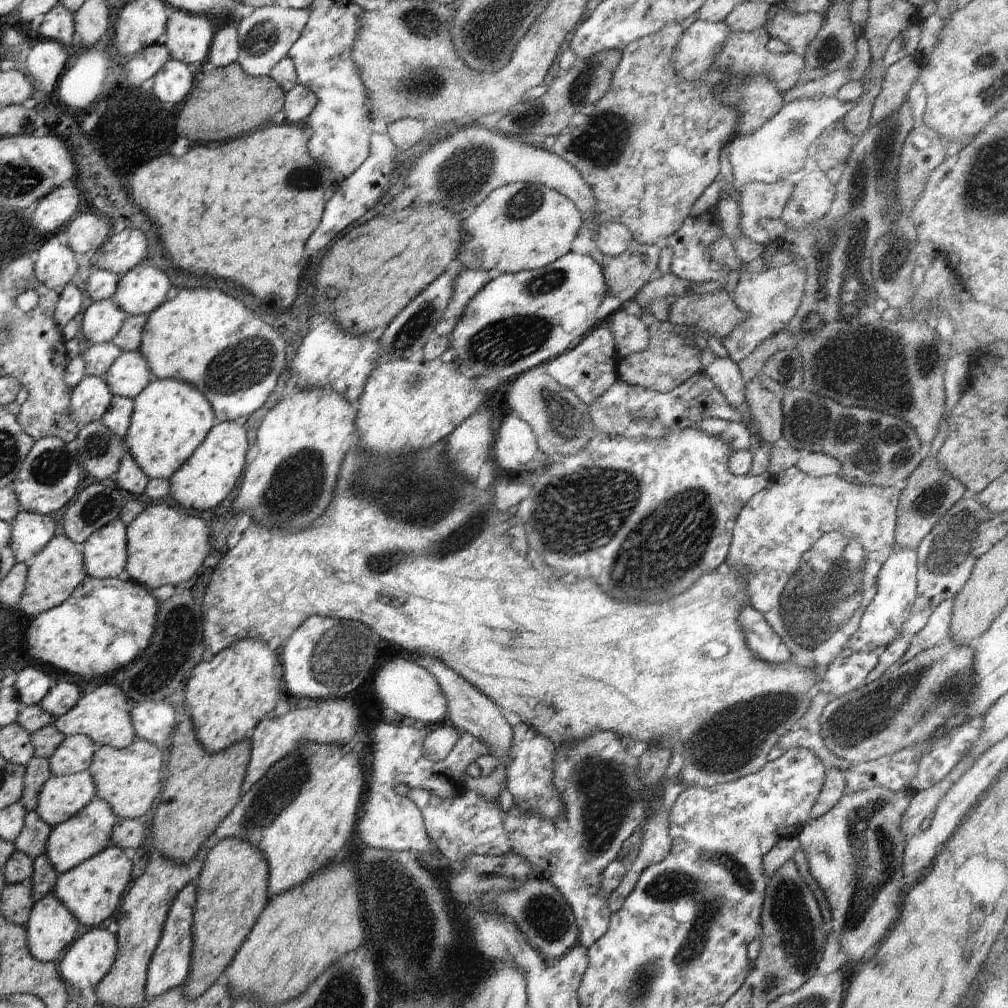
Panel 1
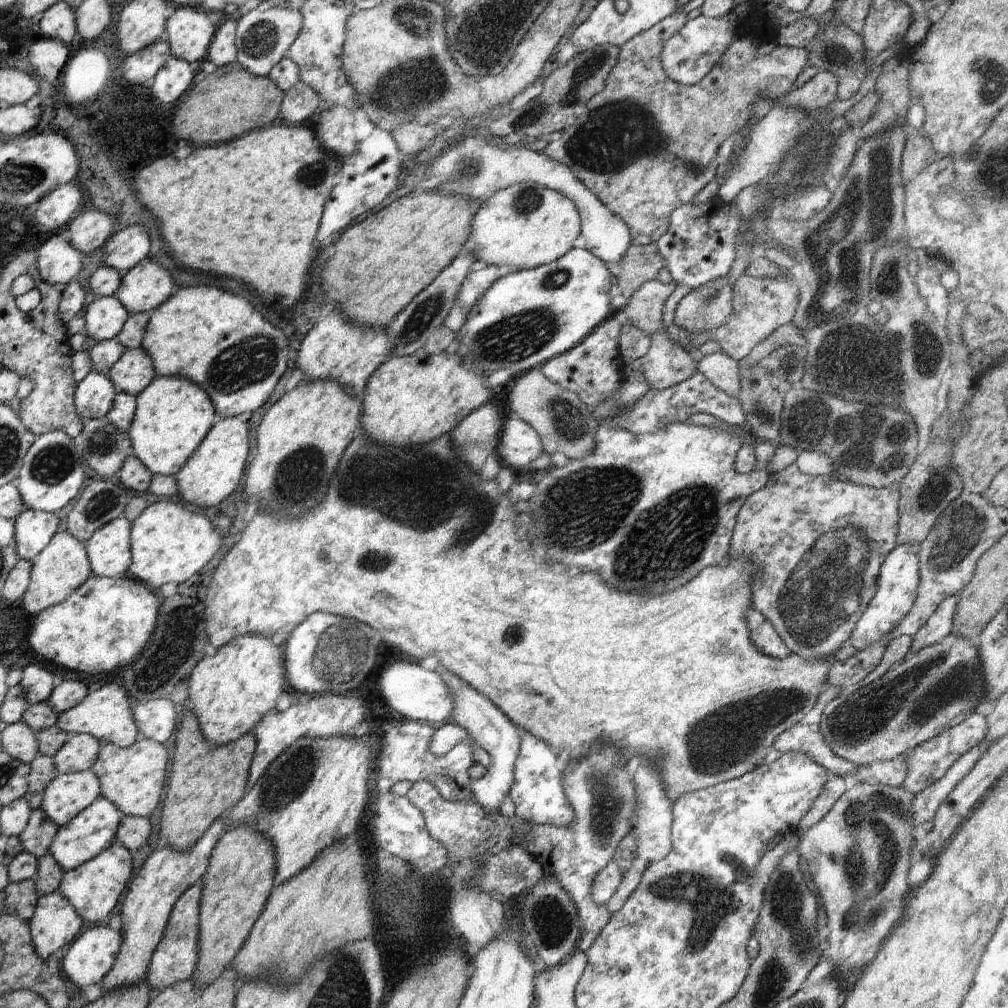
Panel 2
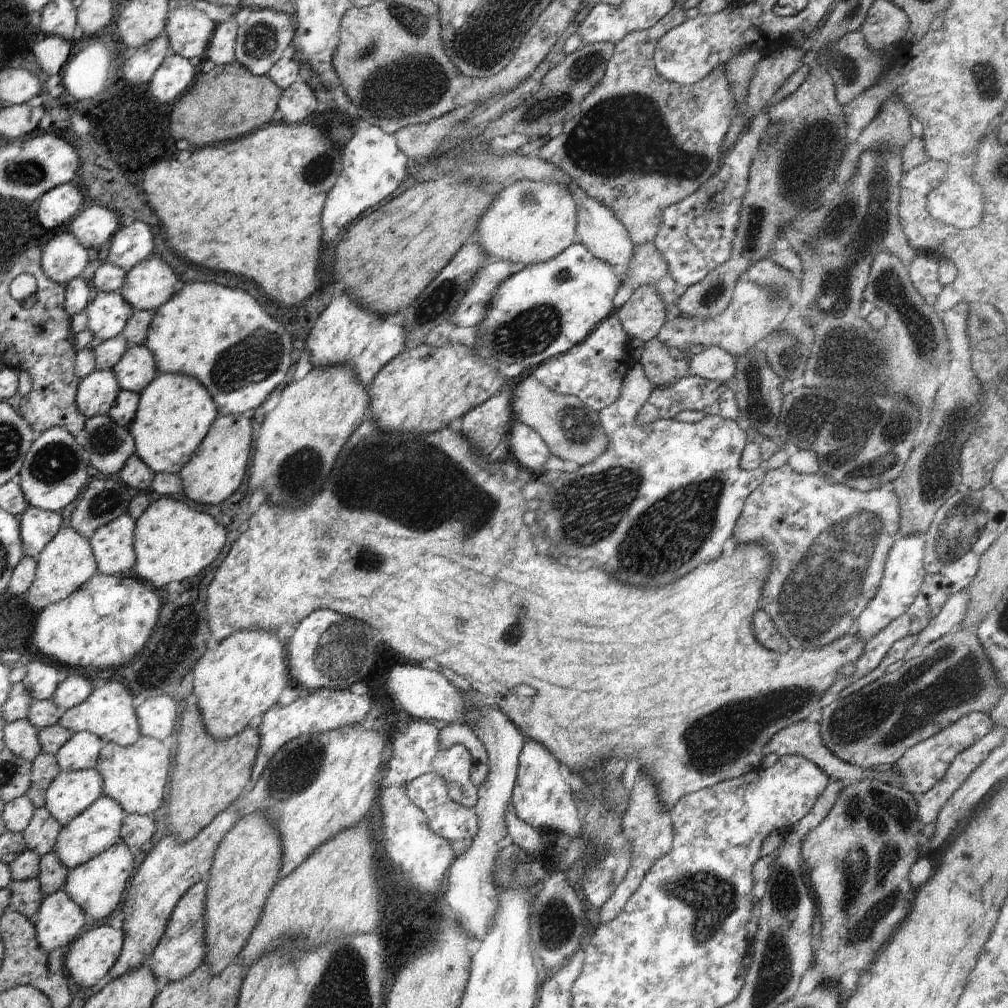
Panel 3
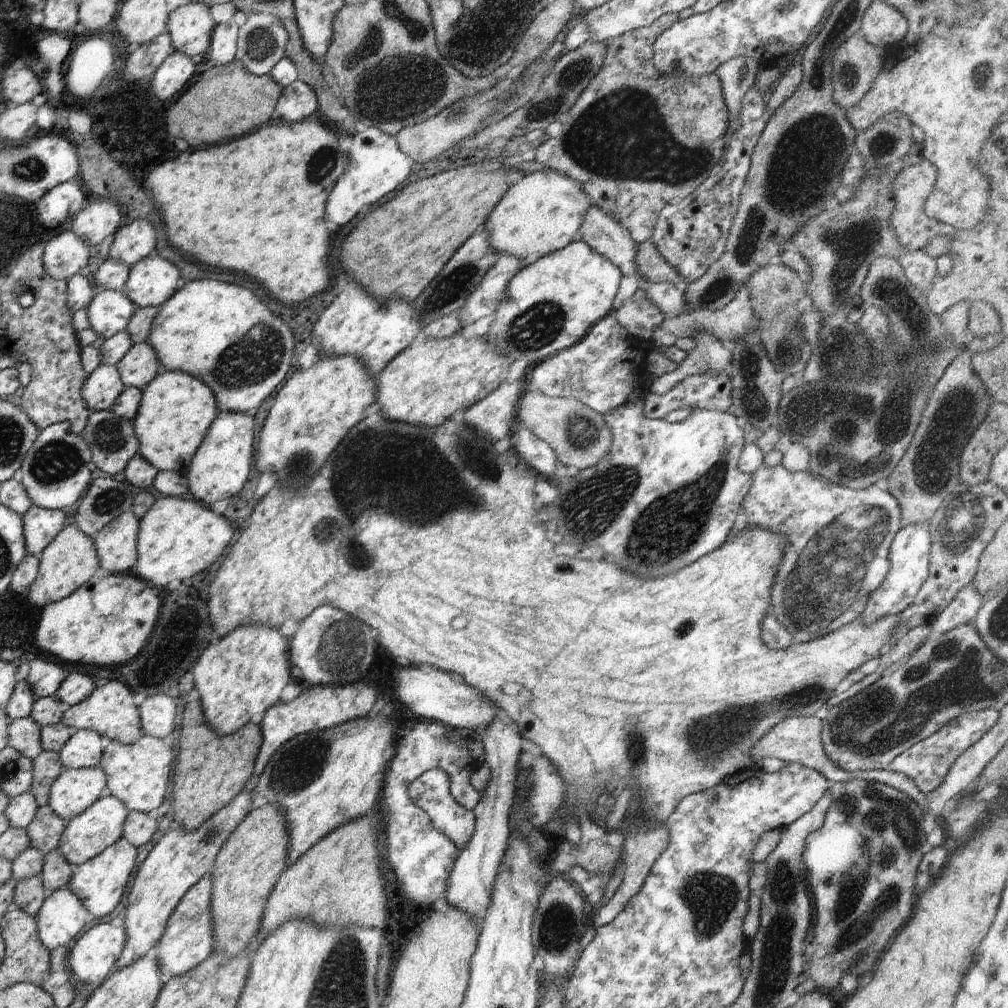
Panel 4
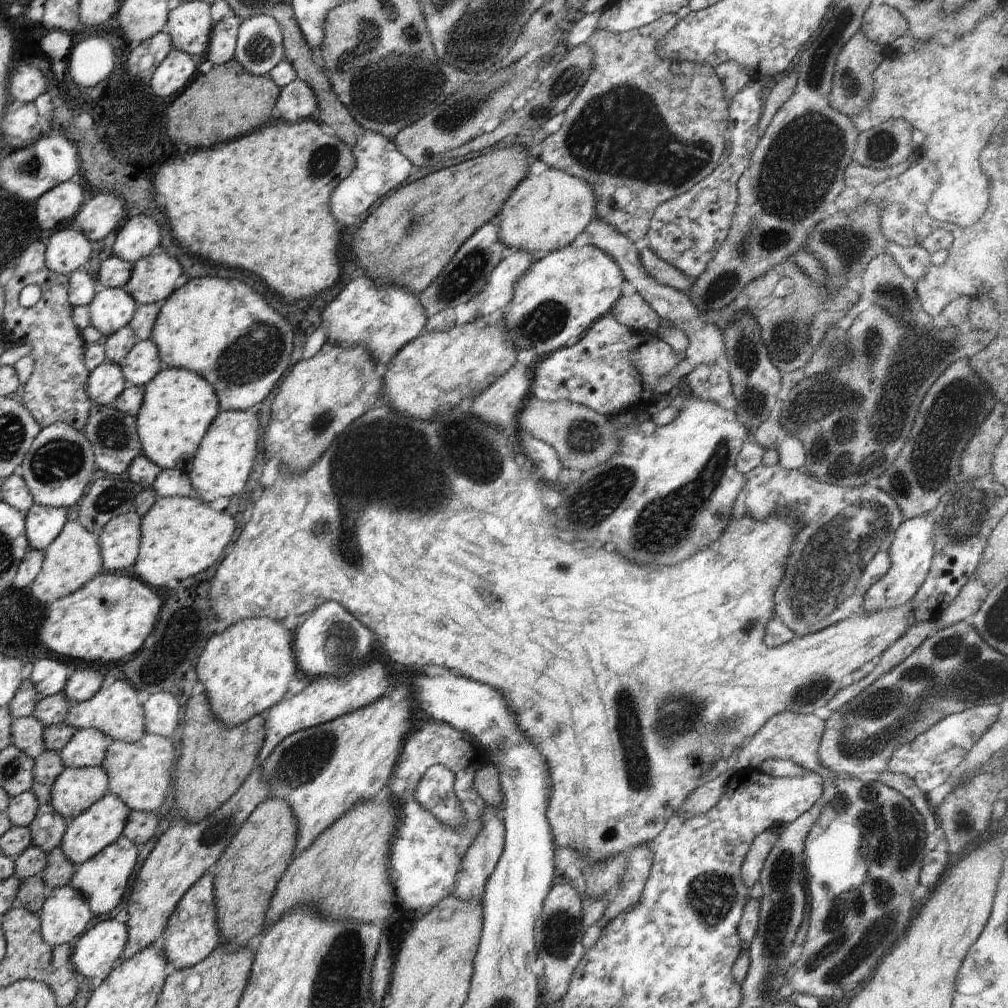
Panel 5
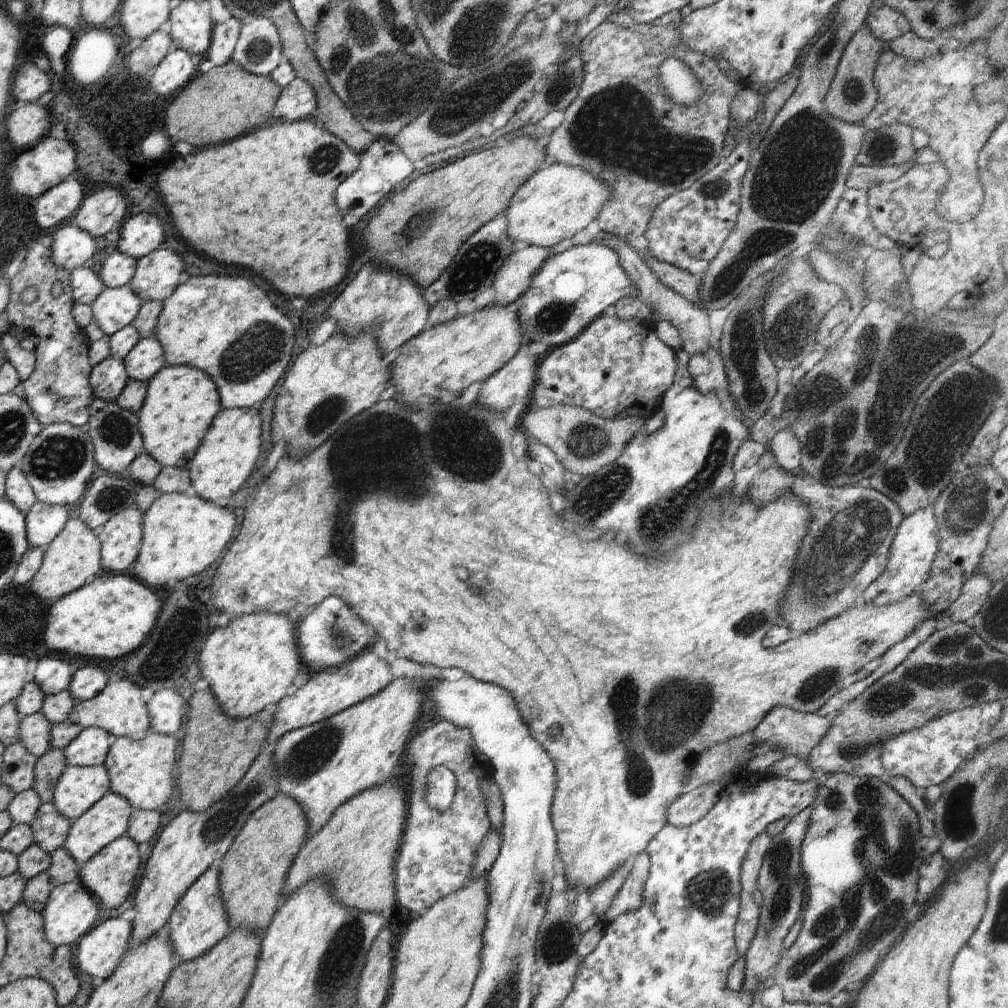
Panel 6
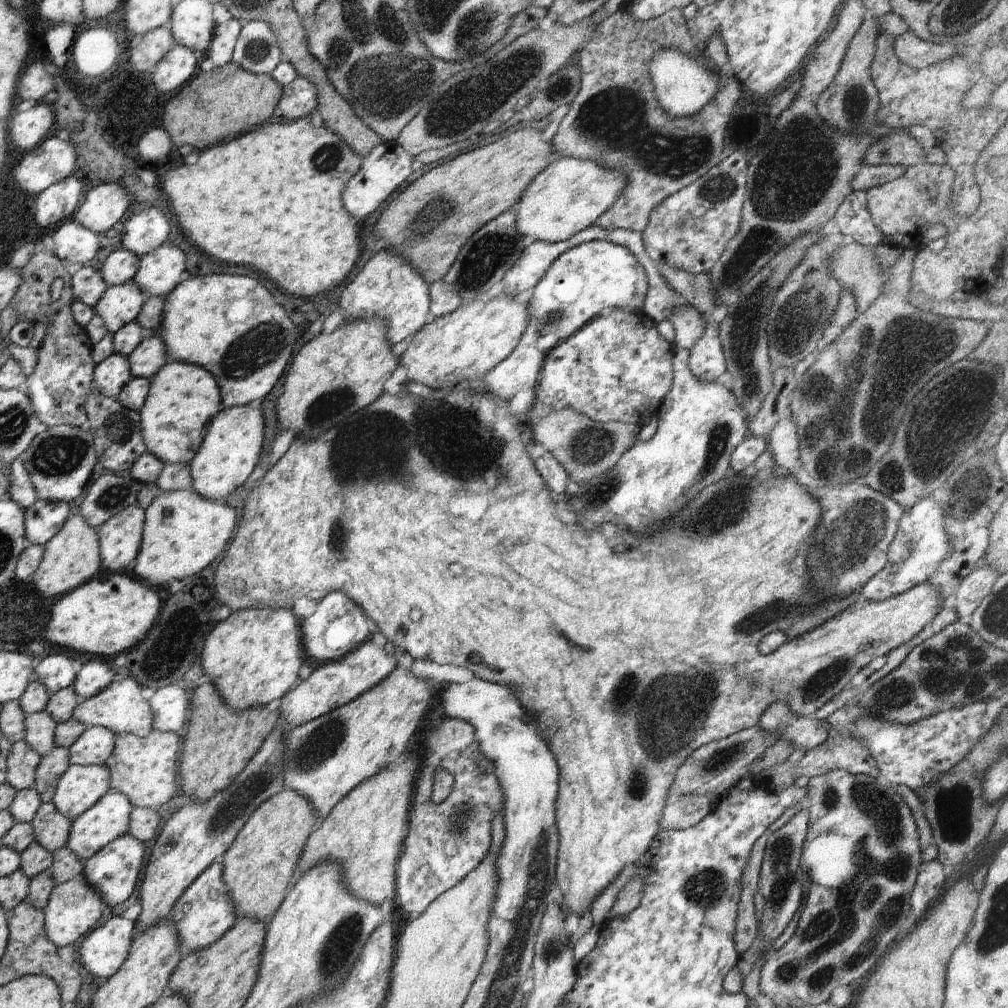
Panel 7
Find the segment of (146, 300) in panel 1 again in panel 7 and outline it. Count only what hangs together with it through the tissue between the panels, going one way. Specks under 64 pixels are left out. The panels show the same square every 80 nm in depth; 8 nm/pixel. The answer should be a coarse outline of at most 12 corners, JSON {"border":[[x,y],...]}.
{"border":[[168,240],[141,256],[131,281],[166,298],[181,282],[184,251]]}

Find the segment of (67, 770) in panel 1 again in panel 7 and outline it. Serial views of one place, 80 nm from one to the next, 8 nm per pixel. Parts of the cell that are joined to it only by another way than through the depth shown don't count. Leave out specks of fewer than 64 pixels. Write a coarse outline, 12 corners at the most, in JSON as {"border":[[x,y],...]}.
{"border":[[88,727],[68,749],[72,765],[104,765],[117,735]]}

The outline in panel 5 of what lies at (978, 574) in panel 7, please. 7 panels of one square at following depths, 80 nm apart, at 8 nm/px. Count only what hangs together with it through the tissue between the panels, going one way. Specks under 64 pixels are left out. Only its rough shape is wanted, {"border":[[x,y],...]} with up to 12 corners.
{"border":[[973,576],[938,617],[936,629],[971,621],[989,588]]}

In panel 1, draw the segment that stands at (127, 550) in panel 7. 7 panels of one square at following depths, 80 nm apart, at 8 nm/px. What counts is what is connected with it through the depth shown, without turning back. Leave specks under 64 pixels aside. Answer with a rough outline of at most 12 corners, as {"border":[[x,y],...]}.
{"border":[[122,519],[79,545],[88,575],[116,578],[128,558]]}

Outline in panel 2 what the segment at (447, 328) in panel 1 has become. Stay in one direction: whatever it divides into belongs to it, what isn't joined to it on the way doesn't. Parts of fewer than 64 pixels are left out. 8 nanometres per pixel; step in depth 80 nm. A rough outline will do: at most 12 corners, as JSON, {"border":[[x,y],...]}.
{"border":[[479,265],[464,278],[443,326],[465,326],[474,304],[496,280],[518,270]]}

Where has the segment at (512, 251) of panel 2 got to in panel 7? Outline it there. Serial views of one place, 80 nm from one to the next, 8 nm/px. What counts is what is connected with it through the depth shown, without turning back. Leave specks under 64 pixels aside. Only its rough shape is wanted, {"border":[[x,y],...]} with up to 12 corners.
{"border":[[562,157],[514,206],[518,234],[567,241],[626,183],[621,170]]}

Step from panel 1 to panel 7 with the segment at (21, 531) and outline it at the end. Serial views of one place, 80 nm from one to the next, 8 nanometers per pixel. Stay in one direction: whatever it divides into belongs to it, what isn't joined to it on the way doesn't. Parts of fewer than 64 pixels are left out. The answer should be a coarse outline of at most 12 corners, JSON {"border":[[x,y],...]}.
{"border":[[38,499],[25,535],[45,545],[70,516],[68,503]]}

